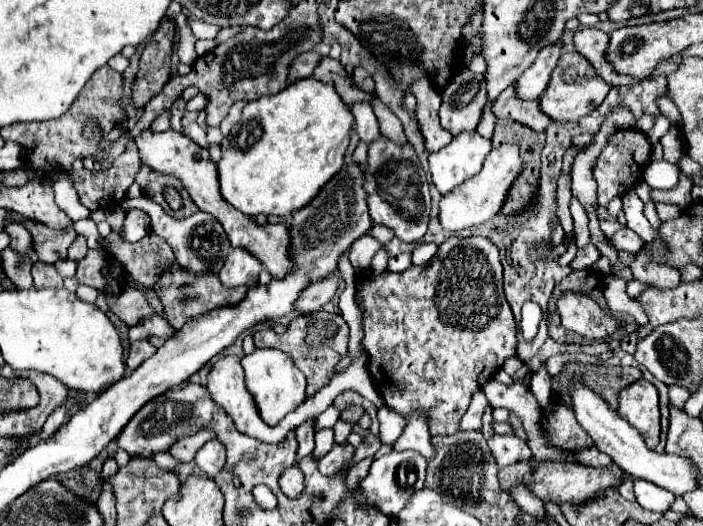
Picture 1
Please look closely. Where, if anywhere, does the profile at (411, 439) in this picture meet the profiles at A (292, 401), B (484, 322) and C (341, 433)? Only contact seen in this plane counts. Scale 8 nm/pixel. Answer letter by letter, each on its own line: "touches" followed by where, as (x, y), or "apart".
A: apart
B: touches (427, 414)
C: apart

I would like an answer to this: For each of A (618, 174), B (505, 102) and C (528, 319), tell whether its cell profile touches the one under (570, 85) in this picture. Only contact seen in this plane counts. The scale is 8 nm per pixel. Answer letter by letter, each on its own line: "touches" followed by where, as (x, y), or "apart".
A: apart
B: touches (544, 110)
C: apart

